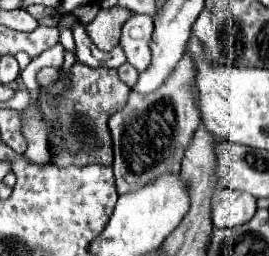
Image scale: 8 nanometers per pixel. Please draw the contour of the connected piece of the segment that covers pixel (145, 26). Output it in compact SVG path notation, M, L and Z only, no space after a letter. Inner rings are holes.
M132 16L130 20L126 20L126 24L122 26L122 38L120 38L120 46L126 52L128 62L138 70L146 70L146 66L150 66L150 36L154 30L154 20L150 16Z

